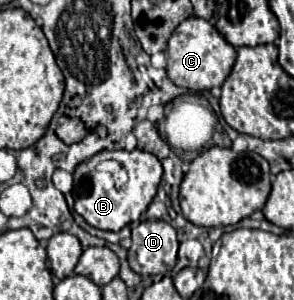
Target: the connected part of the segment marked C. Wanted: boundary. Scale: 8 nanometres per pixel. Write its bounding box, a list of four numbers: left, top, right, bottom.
[166,17,236,91]

